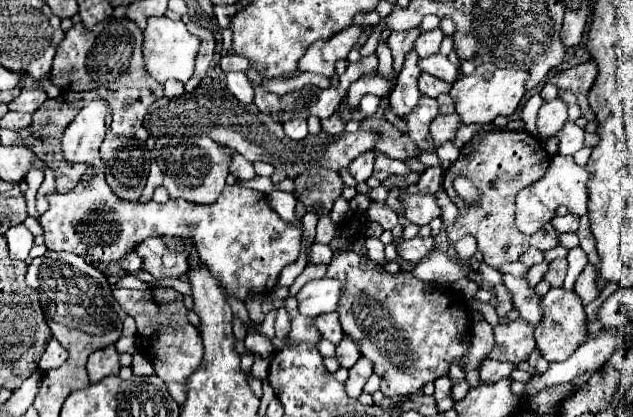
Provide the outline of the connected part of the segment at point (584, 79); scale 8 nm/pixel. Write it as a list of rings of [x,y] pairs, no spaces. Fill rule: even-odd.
[[[586,61],[586,63],[580,63],[576,67],[568,69],[568,71],[552,75],[548,81],[554,83],[558,89],[568,89],[568,91],[576,93],[578,105],[582,109],[582,115],[588,121],[592,121],[596,115],[594,115],[594,111],[588,105],[588,93],[592,89],[596,77],[598,77],[598,65],[596,65],[596,61]]]

